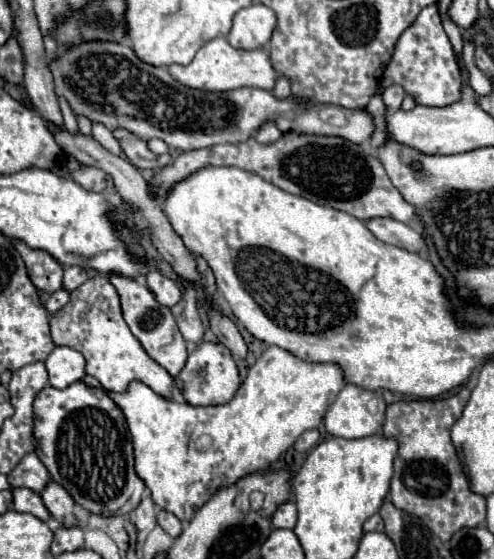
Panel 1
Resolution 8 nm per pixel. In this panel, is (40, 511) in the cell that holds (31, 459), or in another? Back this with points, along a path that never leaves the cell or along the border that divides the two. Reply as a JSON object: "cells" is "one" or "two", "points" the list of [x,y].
{"cells":"two","points":[[12,488],[27,487],[27,489],[32,489],[33,491],[36,491],[37,493],[41,494]]}

